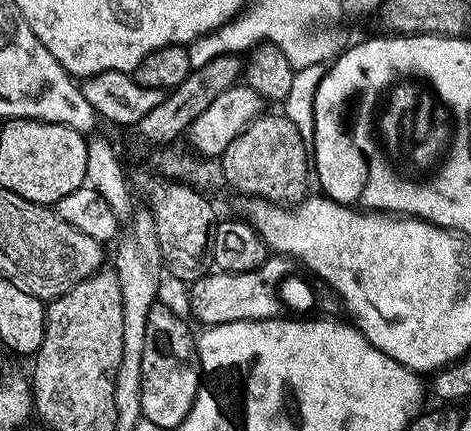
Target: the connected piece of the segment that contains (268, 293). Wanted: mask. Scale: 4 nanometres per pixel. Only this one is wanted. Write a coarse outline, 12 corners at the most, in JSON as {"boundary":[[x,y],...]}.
{"boundary":[[289,257],[254,270],[211,271],[189,287],[207,327],[275,319]]}

